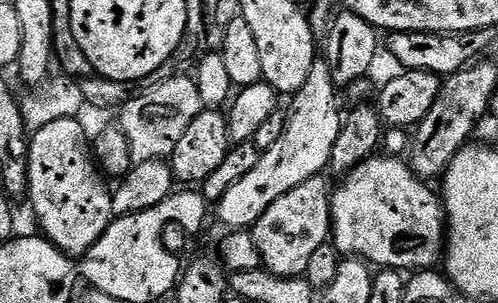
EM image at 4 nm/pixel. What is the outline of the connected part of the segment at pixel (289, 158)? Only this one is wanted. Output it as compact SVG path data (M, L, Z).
M318 61L307 76L303 89L299 89L288 100L283 134L271 149L261 152L259 165L247 173L223 197L216 200L217 215L229 229L249 229L267 213L267 209L283 193L291 193L303 181L322 174L331 161L331 149L341 132L342 112L337 112L337 95L339 89L331 81L331 69L325 62Z

